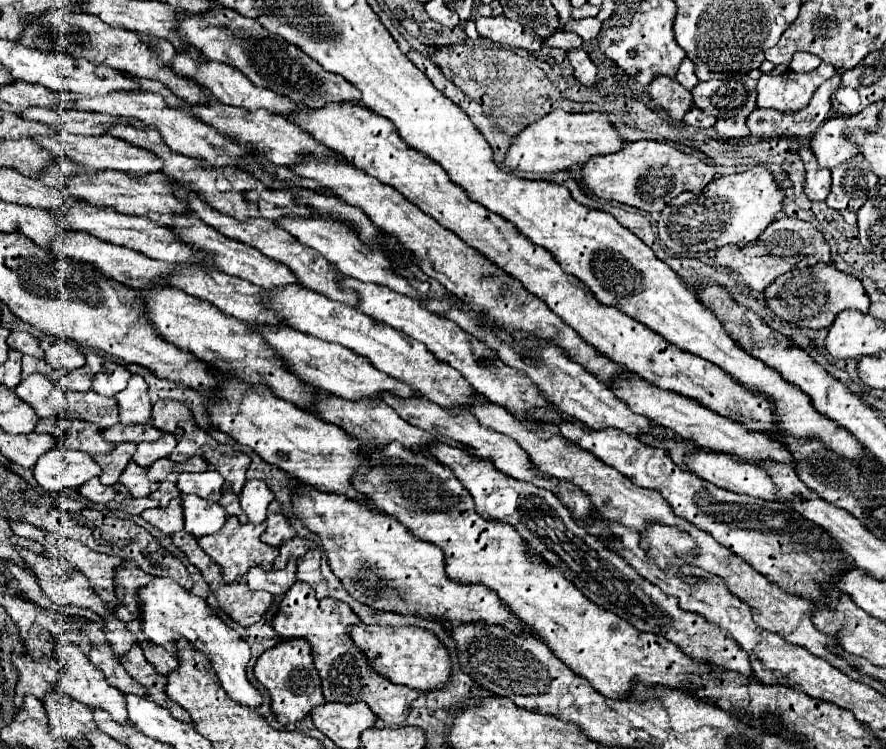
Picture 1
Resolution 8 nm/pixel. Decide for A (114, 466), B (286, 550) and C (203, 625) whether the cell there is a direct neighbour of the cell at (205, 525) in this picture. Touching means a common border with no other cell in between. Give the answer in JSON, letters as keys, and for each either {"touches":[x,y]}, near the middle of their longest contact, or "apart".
{"A":"apart","B":"apart","C":"apart"}

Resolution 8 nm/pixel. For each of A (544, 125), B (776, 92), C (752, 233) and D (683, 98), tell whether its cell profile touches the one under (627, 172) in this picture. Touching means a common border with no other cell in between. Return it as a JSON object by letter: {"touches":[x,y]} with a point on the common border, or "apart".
{"A":{"touches":[604,154]},"B":"apart","C":{"touches":[690,192]},"D":"apart"}

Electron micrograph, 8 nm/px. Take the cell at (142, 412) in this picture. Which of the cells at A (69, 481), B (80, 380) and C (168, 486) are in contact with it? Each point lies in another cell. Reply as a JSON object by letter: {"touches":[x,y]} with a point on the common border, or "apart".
{"A":"apart","B":"apart","C":"apart"}

